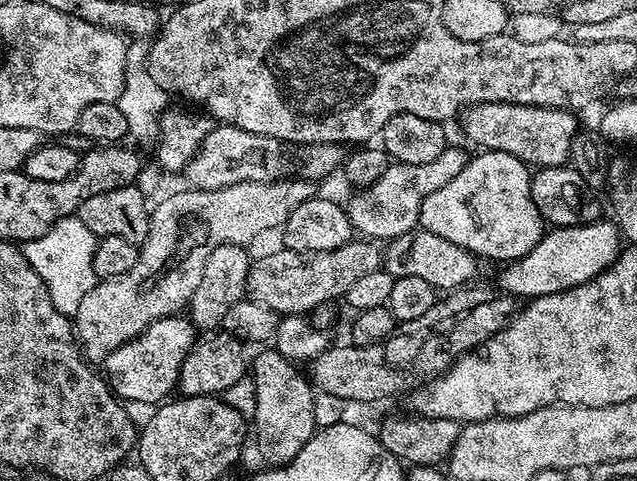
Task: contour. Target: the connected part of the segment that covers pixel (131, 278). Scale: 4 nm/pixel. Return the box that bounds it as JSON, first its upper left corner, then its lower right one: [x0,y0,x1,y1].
[72,179,315,363]

